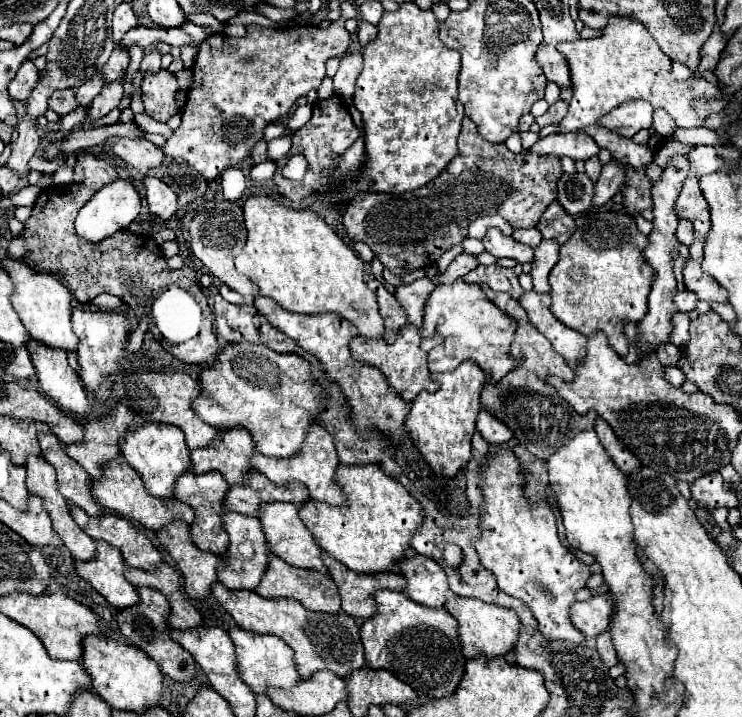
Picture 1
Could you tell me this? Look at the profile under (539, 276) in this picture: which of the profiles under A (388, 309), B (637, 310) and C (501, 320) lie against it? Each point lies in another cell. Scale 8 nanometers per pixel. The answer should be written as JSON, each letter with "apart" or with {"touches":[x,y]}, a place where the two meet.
{"A":"apart","B":{"touches":[552,269]},"C":"apart"}

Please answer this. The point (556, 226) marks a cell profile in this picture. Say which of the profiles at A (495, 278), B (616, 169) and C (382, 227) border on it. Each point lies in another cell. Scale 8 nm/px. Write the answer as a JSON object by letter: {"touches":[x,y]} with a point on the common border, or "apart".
{"A":"apart","B":"apart","C":{"touches":[544,212]}}

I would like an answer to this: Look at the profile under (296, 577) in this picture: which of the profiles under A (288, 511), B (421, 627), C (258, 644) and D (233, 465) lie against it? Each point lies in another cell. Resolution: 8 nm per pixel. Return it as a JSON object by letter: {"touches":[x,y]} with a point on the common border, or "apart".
{"A":{"touches":[299,566]},"B":"apart","C":"apart","D":"apart"}

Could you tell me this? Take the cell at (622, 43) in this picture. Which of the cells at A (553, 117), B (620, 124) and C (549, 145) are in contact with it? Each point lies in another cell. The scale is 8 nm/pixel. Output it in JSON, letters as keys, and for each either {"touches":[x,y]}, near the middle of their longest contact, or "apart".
{"A":{"touches":[564,115]},"B":{"touches":[625,102]},"C":{"touches":[569,132]}}

